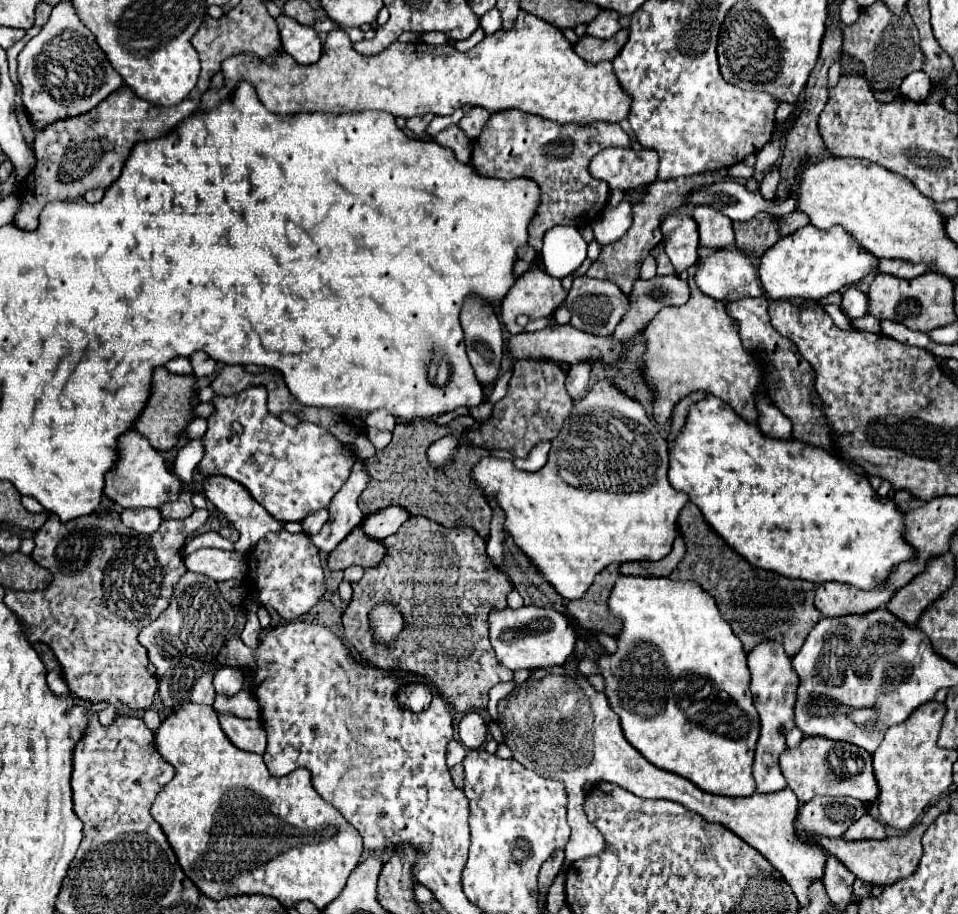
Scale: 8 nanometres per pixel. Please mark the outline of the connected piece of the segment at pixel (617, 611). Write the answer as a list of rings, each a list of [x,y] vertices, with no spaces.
[[[619,577],[617,585],[613,587],[613,593],[609,597],[609,609],[613,615],[617,615],[623,621],[623,633],[617,637],[619,649],[615,655],[605,655],[599,657],[597,663],[601,665],[601,675],[605,679],[605,695],[609,699],[611,709],[619,715],[621,719],[621,729],[625,739],[637,747],[637,751],[655,767],[681,775],[689,779],[693,785],[697,785],[701,791],[713,793],[713,795],[727,795],[727,797],[749,797],[757,791],[753,775],[751,775],[751,765],[753,765],[753,755],[755,755],[755,743],[759,737],[759,715],[753,707],[751,691],[749,691],[749,669],[747,669],[747,655],[741,647],[741,641],[733,635],[729,623],[721,617],[715,599],[705,593],[699,585],[693,581],[671,581],[671,579],[661,579],[661,577]]]

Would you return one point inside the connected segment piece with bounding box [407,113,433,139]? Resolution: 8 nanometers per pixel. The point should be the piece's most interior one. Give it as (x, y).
(416, 125)

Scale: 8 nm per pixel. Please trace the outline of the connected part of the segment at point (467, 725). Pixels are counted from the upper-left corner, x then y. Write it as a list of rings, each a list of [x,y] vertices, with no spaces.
[[[475,711],[467,713],[459,723],[459,737],[467,749],[479,749],[489,737],[485,719]]]

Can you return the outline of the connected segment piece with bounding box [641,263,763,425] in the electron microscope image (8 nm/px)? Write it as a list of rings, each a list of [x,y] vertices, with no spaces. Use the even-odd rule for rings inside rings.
[[[697,263],[687,269],[689,287],[691,287],[691,299],[681,307],[663,307],[645,329],[647,345],[645,345],[643,365],[641,365],[641,379],[647,385],[647,389],[653,393],[653,417],[655,417],[655,421],[659,425],[665,425],[667,419],[671,417],[673,405],[679,401],[679,397],[683,397],[683,395],[687,395],[691,391],[703,389],[703,391],[723,399],[727,405],[731,405],[735,409],[735,413],[741,415],[745,421],[755,423],[757,421],[755,393],[763,387],[763,379],[759,377],[761,369],[757,365],[759,361],[749,351],[745,351],[745,347],[741,345],[737,325],[727,315],[725,303],[707,297],[695,285],[693,269],[697,269]]]

